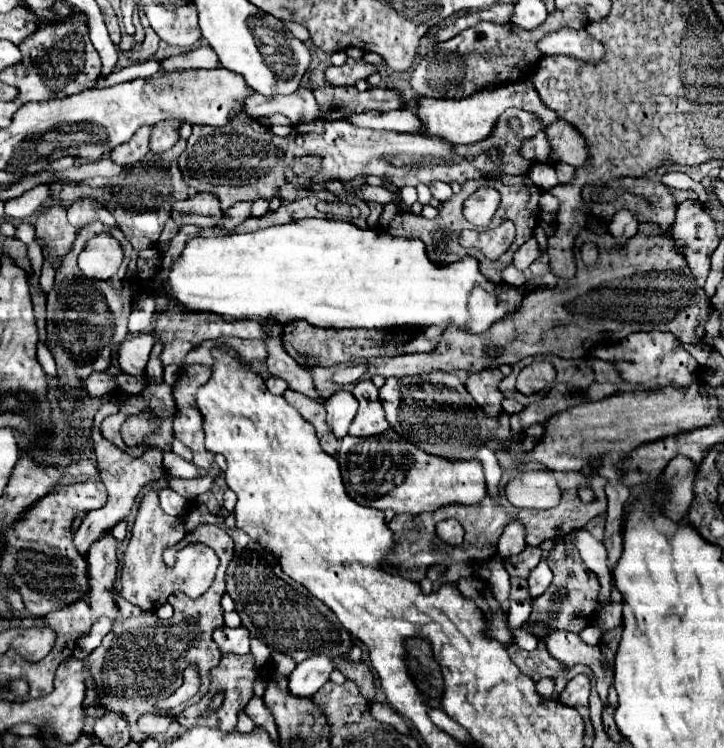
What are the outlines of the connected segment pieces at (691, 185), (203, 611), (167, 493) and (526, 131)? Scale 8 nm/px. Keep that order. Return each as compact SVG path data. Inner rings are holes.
M678 171L667 172L661 179L662 184L675 189L692 189L698 192L698 200L708 202L708 194L700 182L693 181L687 174Z
M200 524L198 528L188 532L180 544L166 548L164 558L174 558L178 548L183 548L192 540L212 546L212 550L216 550L216 554L220 556L222 562L220 562L218 574L214 578L214 584L200 598L188 598L182 592L176 592L168 598L170 604L176 608L176 616L174 616L176 624L158 620L158 616L150 610L142 612L140 616L118 618L114 622L112 630L102 640L102 646L98 646L98 650L94 650L94 654L90 654L90 658L88 658L96 688L100 692L100 704L106 710L116 710L116 712L120 710L128 718L132 732L136 732L136 720L142 714L154 712L156 710L154 704L158 700L170 696L182 684L182 670L188 664L196 664L200 668L202 688L196 698L202 698L210 686L210 670L214 666L218 666L220 656L222 656L216 642L212 640L212 632L214 632L214 628L224 624L224 620L222 620L224 612L220 606L220 598L226 590L224 574L232 560L235 544L232 542L230 534L226 530L222 530L220 526Z
M164 488L160 492L160 506L170 516L182 516L188 510L188 502L180 494L176 494L172 488Z
M506 110L500 118L508 120L510 116L516 116L522 122L522 132L518 134L518 138L532 138L542 128L542 122L538 120L536 114L530 114L530 112L524 112L524 110Z

